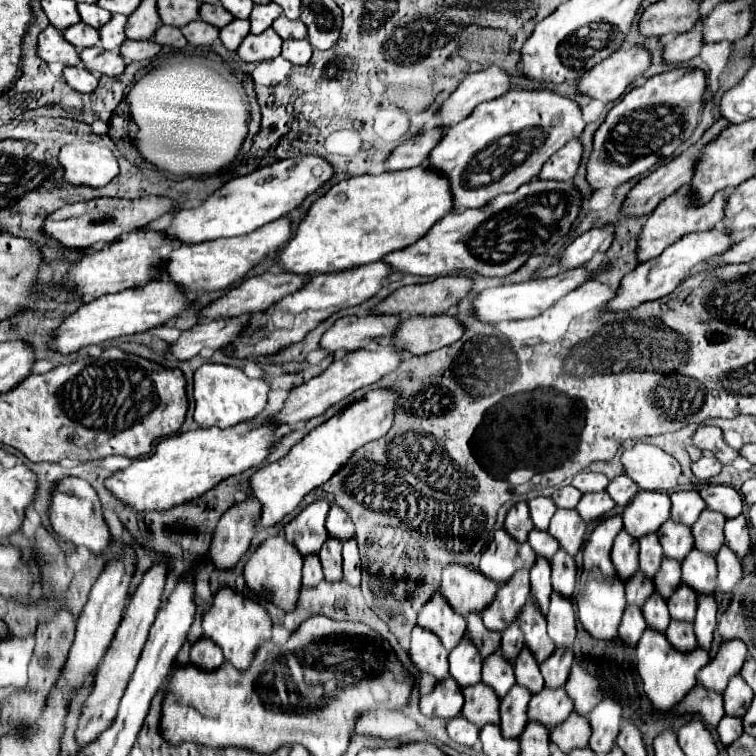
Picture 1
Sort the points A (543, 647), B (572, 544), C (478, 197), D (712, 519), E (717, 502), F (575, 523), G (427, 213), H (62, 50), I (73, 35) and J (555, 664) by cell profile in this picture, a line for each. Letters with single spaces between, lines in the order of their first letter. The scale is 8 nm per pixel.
A
B F
C
D
E
G
H
I
J

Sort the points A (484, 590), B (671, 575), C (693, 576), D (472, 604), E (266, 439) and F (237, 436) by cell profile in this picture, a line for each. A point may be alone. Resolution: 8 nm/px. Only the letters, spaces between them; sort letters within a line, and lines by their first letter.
A D
B
C
E F

